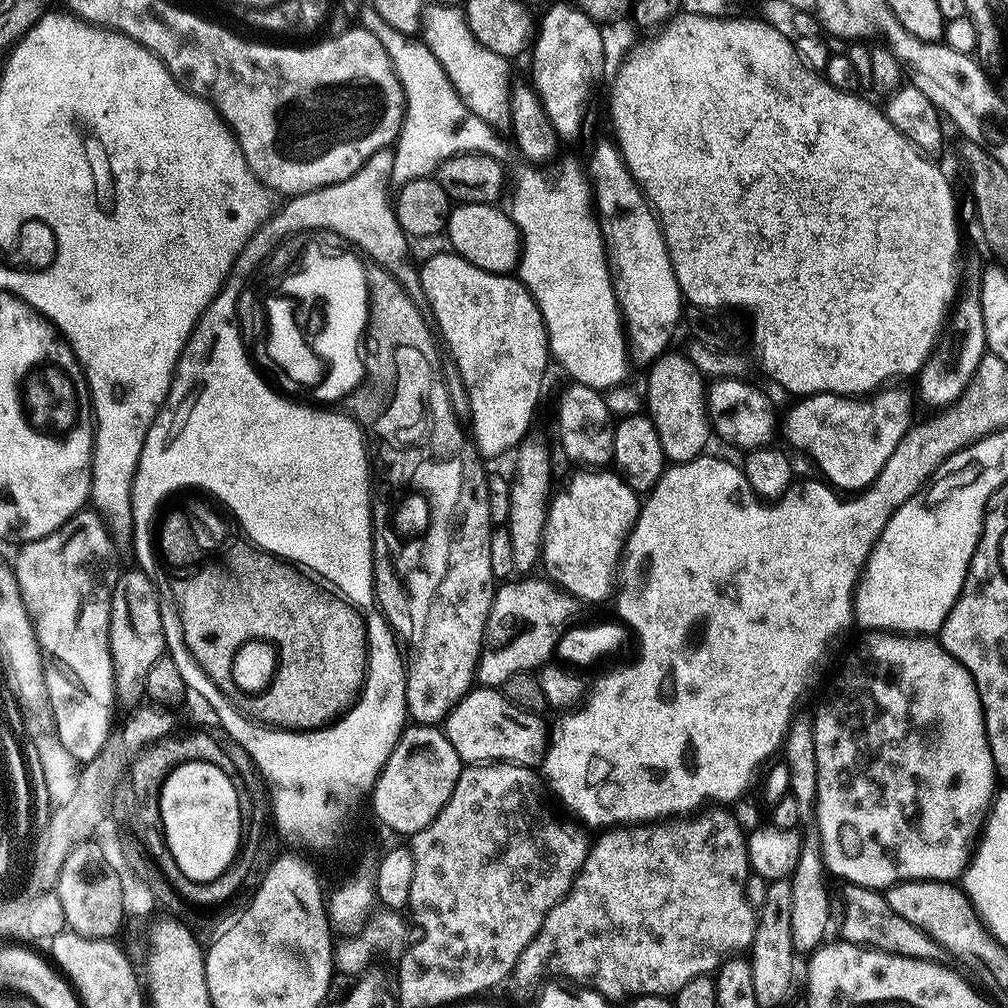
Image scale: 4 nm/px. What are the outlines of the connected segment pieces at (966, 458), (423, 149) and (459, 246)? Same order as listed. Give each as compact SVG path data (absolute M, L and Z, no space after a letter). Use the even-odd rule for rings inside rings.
M977 439L976 443L980 445L980 448L977 448L974 442L972 442L968 444L971 449L970 452L962 448L960 451L952 452L944 460L940 461L927 483L925 483L919 491L913 493L904 504L900 504L896 509L891 511L884 523L884 529L875 537L876 545L873 546L872 553L868 556L868 565L864 568L864 577L862 577L861 580L859 577L858 583L855 585L854 599L851 601L855 623L857 625L860 623L861 626L864 627L864 630L879 630L881 632L895 632L897 634L928 634L931 633L928 631L930 631L932 627L933 631L933 629L943 621L946 615L946 605L953 599L952 592L948 587L955 582L956 576L960 575L963 569L965 571L969 567L972 558L973 549L971 547L960 547L963 546L964 540L970 539L969 541L971 541L973 538L979 537L984 513L986 511L986 501L994 492L992 481L988 478L980 480L980 475L983 474L984 476L986 470L993 468L997 461L998 453L988 452L984 449L983 446L985 445L981 439Z
M422 46L418 48L420 50L420 58L390 58L390 62L394 66L396 72L402 72L402 74L396 74L396 77L400 80L400 85L404 91L404 124L400 128L400 134L394 141L394 166L392 167L392 175L390 177L393 185L399 186L410 182L411 180L417 180L423 176L432 176L435 173L436 168L440 165L442 160L449 160L452 156L459 156L465 152L478 152L481 156L495 156L501 155L500 151L503 150L504 144L499 140L501 138L498 135L497 130L492 128L480 117L476 117L474 113L464 105L464 100L459 96L455 90L455 86L452 84L449 78L447 78L446 72L444 72L442 66L439 64L438 59L431 53L429 48L426 49L426 58L422 58Z
M457 203L448 214L447 236L452 243L449 244L451 251L482 270L508 274L519 265L522 247L520 231L516 228L511 215L505 209L503 212L496 204Z

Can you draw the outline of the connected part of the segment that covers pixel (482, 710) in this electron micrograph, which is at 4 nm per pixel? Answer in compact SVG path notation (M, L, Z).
M483 686L473 687L461 698L443 721L442 730L448 735L450 746L460 755L464 762L503 762L506 764L522 764L536 766L543 761L544 753L550 743L549 729L544 729L541 717L535 712L514 706L506 699L503 691Z

